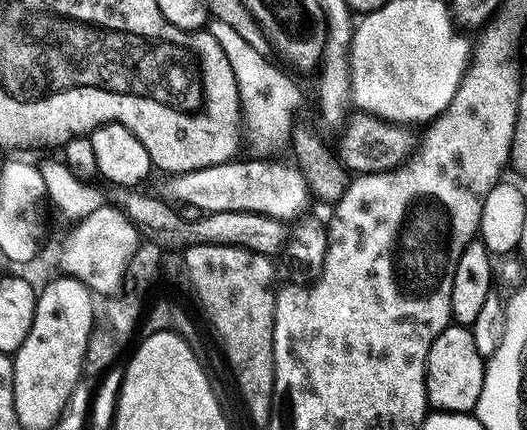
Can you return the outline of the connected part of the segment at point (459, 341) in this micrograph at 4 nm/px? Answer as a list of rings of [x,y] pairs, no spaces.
[[[450,324],[430,344],[430,356],[426,360],[426,392],[428,405],[433,411],[449,414],[466,414],[475,411],[478,396],[482,396],[485,355],[480,355],[473,331],[466,326]]]

